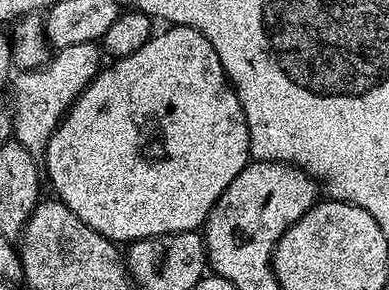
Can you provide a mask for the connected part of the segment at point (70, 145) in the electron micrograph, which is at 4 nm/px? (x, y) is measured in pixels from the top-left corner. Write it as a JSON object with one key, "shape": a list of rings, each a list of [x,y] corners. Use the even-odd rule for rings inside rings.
{"shape":[[[169,26],[164,30],[166,32],[158,31],[146,44],[139,46],[135,54],[114,59],[110,68],[109,65],[102,67],[97,77],[81,91],[81,95],[70,106],[61,120],[61,125],[51,134],[43,153],[43,172],[48,183],[50,180],[57,191],[54,192],[56,199],[62,200],[76,216],[83,218],[87,226],[114,242],[132,242],[179,231],[198,231],[211,214],[215,202],[219,202],[223,190],[231,186],[235,174],[239,174],[239,170],[243,170],[251,160],[247,118],[243,114],[237,92],[223,70],[223,62],[219,62],[219,54],[215,54],[215,46],[211,46],[205,35],[194,28]]]}

